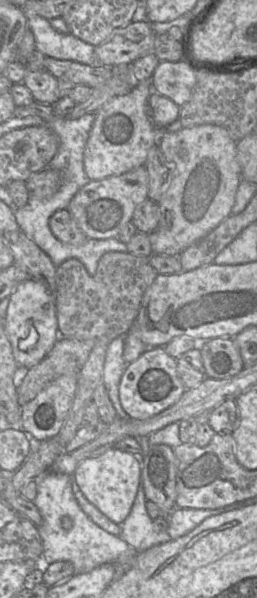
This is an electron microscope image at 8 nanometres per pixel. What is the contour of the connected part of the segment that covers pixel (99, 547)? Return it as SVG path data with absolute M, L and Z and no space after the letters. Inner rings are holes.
M52 470L34 480L37 484L37 495L32 502L42 516L42 523L37 526L43 544L42 561L48 565L56 561L69 561L74 566L75 574L89 572L106 563L113 563L120 572L124 571L139 552L128 545L121 536L115 536L99 527L84 513L72 492L71 480L72 476ZM64 516L73 520L70 530L61 526Z

